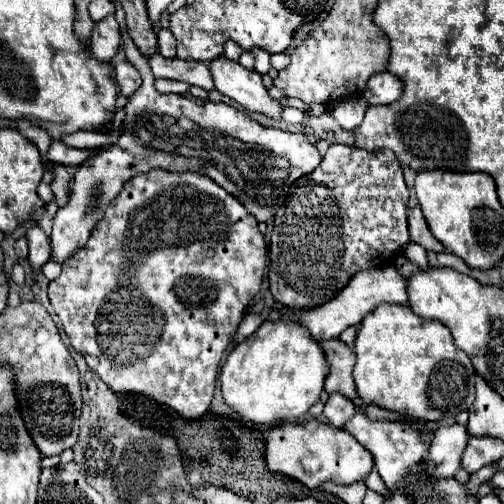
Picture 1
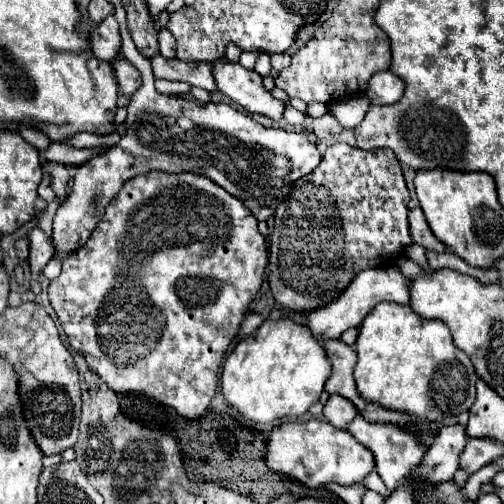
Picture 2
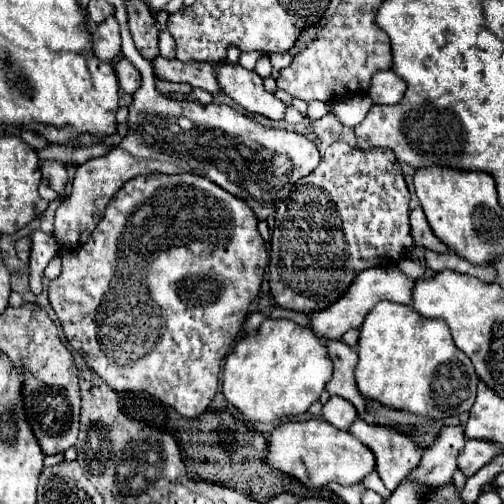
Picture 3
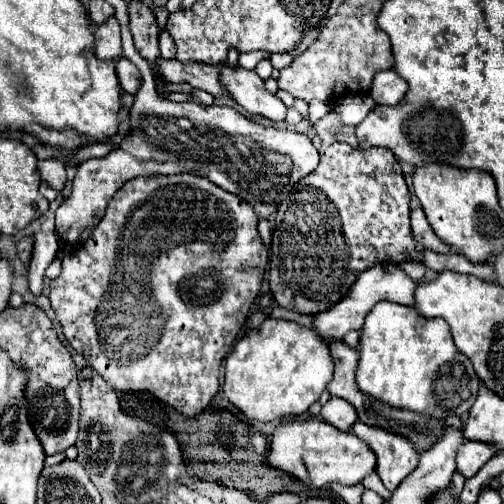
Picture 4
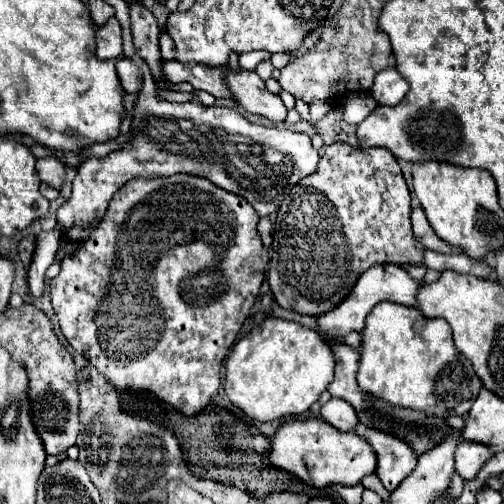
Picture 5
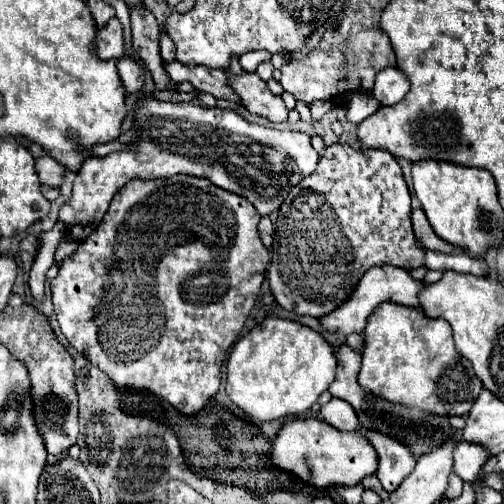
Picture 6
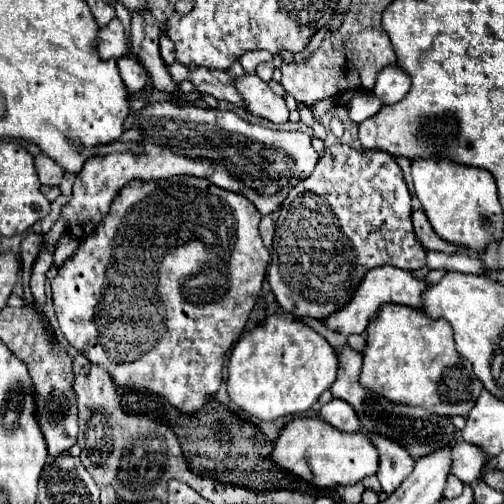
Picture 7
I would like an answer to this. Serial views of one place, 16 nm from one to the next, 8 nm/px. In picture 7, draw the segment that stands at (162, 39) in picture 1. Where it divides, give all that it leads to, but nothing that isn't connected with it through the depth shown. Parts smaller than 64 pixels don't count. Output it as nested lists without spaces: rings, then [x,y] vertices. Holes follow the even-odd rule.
[[[162,34],[162,38],[160,38],[160,54],[162,54],[162,60],[166,64],[174,64],[176,62],[176,58],[174,58],[174,44],[172,44],[172,40],[166,34]]]

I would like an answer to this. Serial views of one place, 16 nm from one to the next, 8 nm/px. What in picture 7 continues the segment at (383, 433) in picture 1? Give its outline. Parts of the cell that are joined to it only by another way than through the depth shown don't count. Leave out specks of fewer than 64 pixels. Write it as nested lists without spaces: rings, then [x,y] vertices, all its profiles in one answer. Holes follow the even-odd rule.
[[[372,436],[370,440],[380,454],[380,468],[376,478],[380,480],[382,490],[386,494],[392,494],[412,472],[414,460],[408,456],[408,452],[404,452],[404,448],[392,444],[392,440],[384,440],[384,436]]]

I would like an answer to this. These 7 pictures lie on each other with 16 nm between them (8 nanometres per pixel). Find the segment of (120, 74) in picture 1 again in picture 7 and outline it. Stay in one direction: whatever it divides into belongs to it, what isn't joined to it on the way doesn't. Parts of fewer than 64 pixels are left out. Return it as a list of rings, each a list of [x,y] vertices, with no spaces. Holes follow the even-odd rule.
[[[130,54],[122,56],[118,60],[118,68],[120,68],[120,74],[124,78],[124,84],[130,92],[138,92],[146,86],[146,80],[148,80],[148,72],[146,68]]]

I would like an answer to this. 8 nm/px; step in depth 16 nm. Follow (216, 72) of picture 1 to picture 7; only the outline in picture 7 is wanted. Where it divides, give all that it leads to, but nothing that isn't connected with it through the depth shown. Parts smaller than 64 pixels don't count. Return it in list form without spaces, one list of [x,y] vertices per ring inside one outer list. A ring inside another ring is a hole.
[[[246,74],[236,78],[236,88],[244,96],[248,110],[260,118],[266,118],[274,124],[288,122],[288,108],[282,96],[274,94],[266,82],[262,82],[256,74]]]

